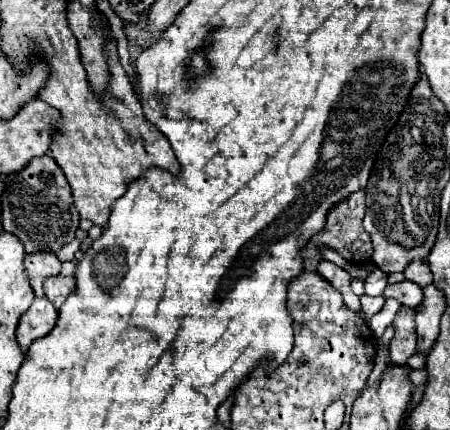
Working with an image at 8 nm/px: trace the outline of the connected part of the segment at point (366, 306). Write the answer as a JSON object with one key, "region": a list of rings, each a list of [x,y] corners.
{"region":[[[366,294],[360,296],[362,310],[365,313],[366,321],[369,321],[372,316],[378,312],[385,303],[385,297],[371,297]]]}

